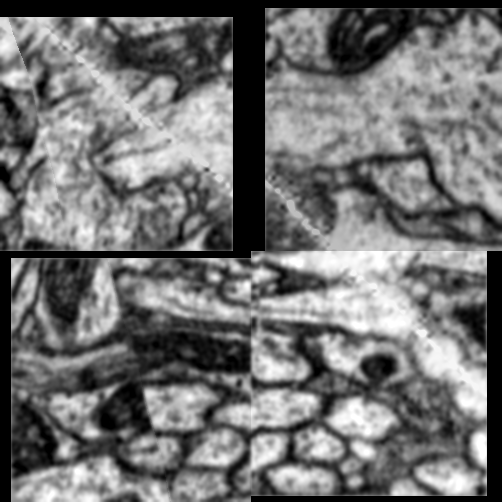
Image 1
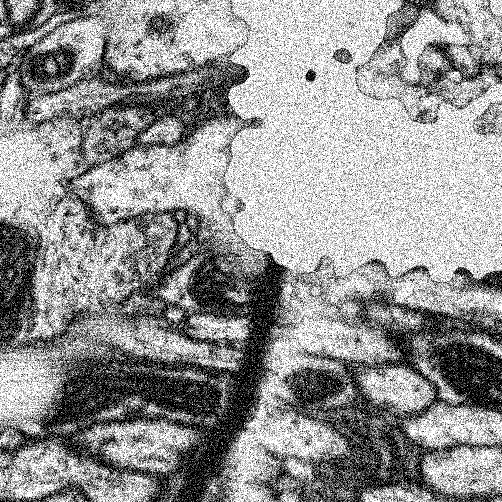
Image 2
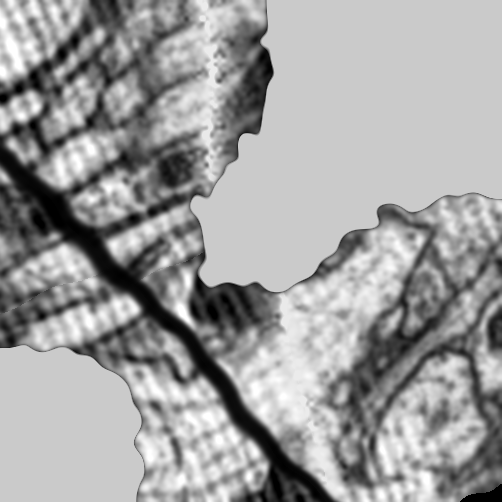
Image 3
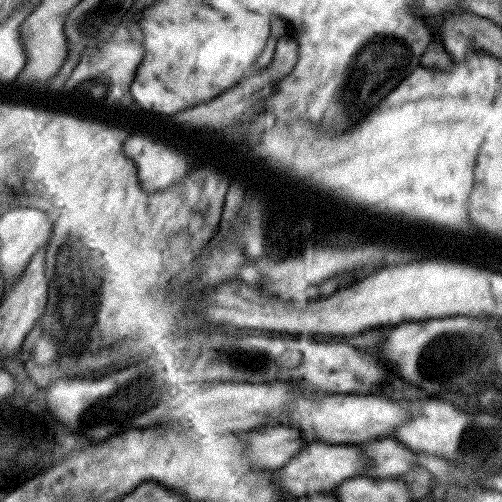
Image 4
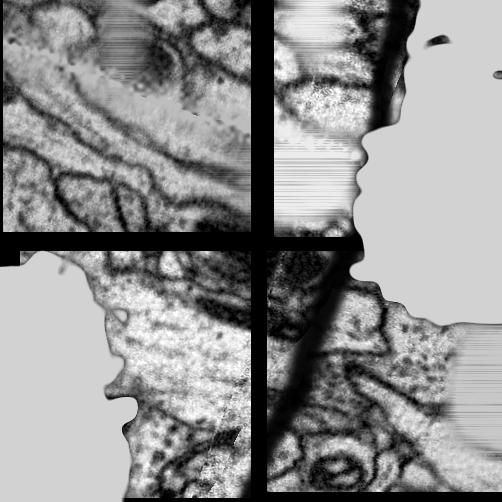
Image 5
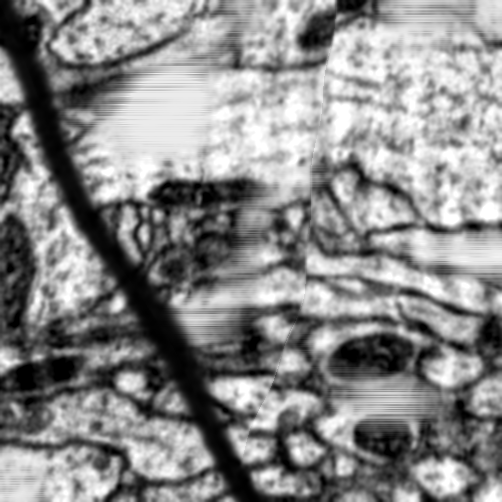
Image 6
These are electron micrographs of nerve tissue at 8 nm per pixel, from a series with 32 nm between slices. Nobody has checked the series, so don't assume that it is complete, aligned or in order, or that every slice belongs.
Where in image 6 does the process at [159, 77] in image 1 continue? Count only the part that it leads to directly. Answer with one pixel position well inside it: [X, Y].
[84, 116]

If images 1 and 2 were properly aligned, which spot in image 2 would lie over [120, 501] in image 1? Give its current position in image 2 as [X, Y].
[66, 494]

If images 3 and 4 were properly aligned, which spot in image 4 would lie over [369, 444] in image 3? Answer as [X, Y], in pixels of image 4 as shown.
[263, 57]

